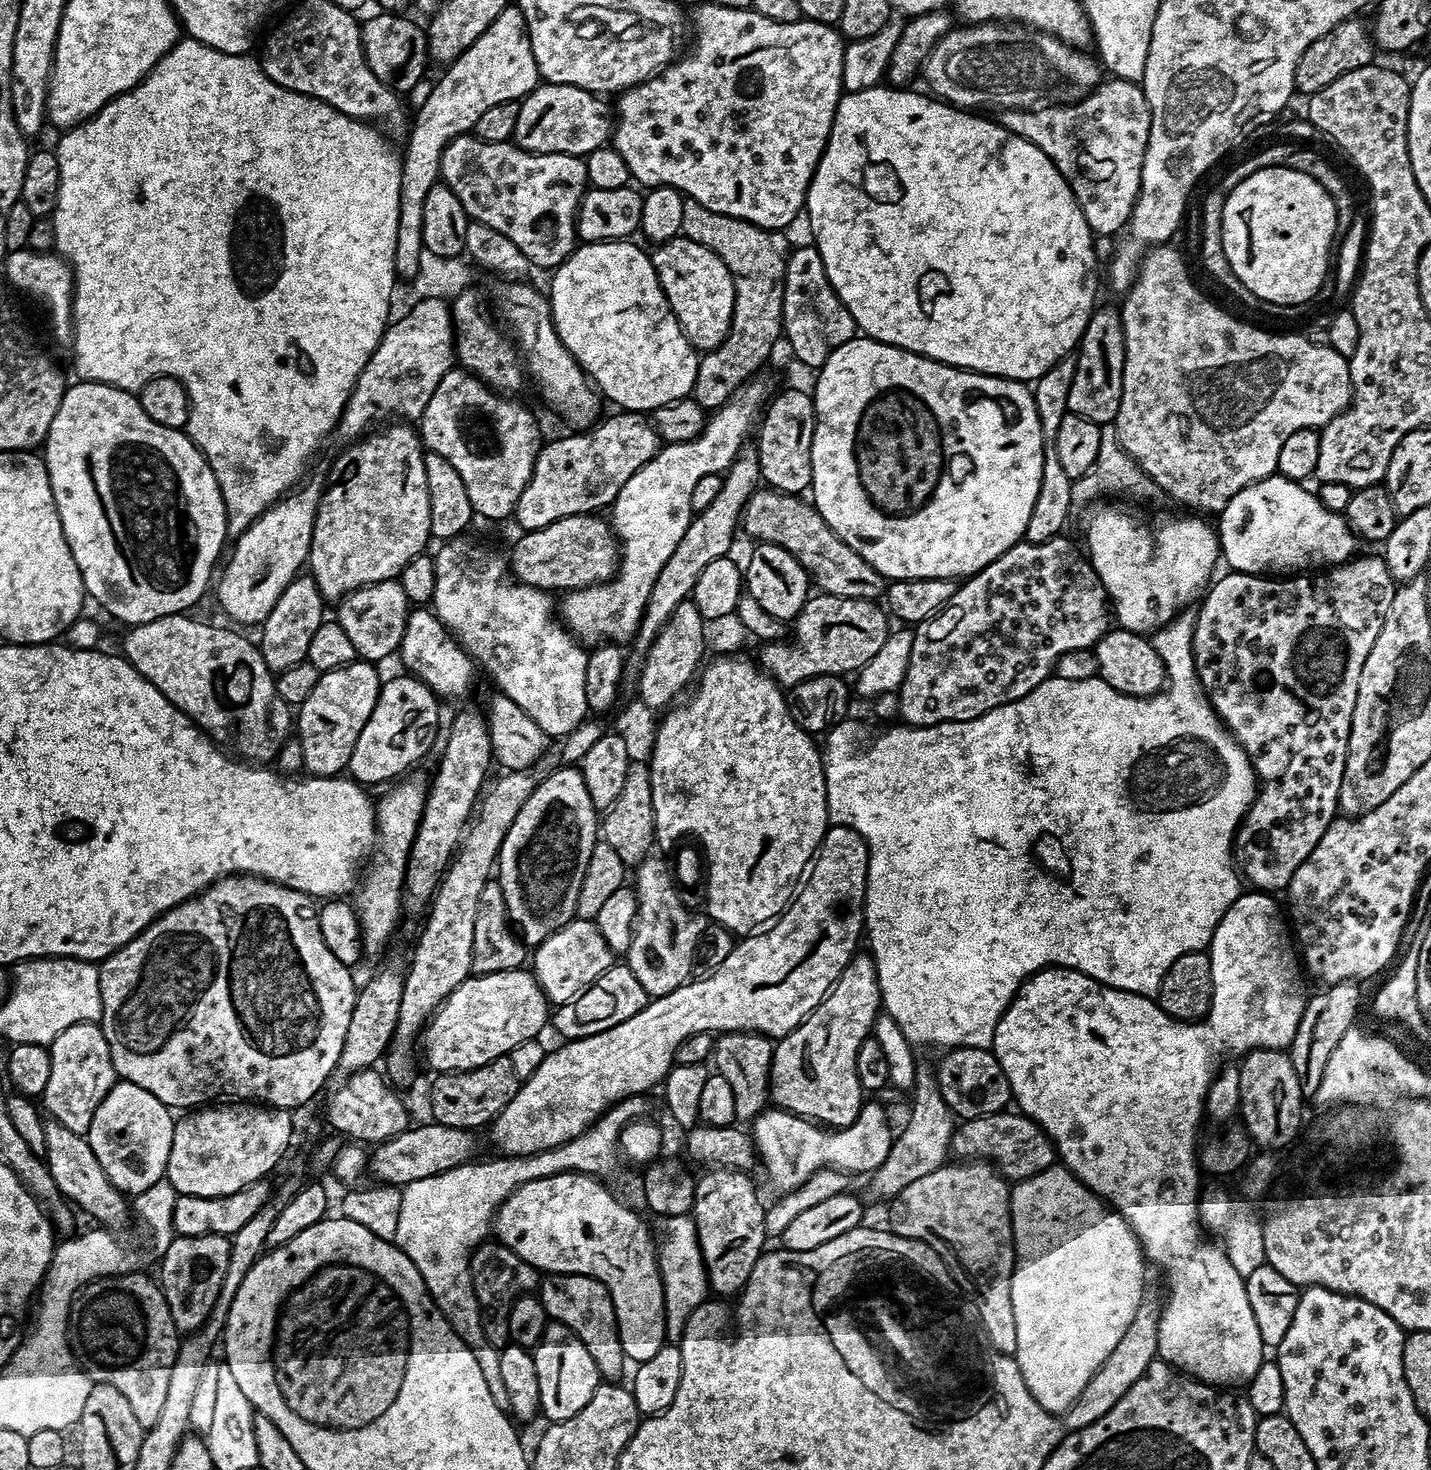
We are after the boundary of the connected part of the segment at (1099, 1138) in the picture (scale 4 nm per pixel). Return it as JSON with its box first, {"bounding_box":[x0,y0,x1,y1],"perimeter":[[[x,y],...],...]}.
{"bounding_box":[990,890,1306,1390],"perimeter":[[[1244,890],[1237,900],[1222,914],[1222,922],[1212,935],[1211,947],[1216,948],[1212,961],[1212,1005],[1207,1016],[1199,1022],[1176,1020],[1160,1009],[1159,1003],[1151,996],[1139,996],[1126,990],[1111,988],[1108,984],[1099,984],[1085,972],[1077,972],[1074,968],[1049,966],[1041,972],[1035,972],[1017,988],[1015,996],[1008,1004],[1008,1009],[1002,1018],[996,1022],[994,1038],[990,1051],[996,1055],[1006,1078],[1010,1082],[1012,1100],[1015,1107],[1024,1115],[1029,1116],[1052,1140],[1056,1147],[1056,1155],[1063,1167],[1069,1168],[1079,1180],[1101,1200],[1107,1202],[1120,1213],[1120,1217],[1134,1230],[1140,1239],[1140,1249],[1145,1257],[1152,1260],[1160,1268],[1172,1272],[1172,1293],[1168,1300],[1163,1301],[1158,1324],[1158,1346],[1156,1355],[1159,1359],[1171,1364],[1194,1380],[1201,1380],[1203,1384],[1213,1385],[1221,1390],[1236,1390],[1239,1386],[1246,1386],[1258,1374],[1258,1366],[1262,1366],[1266,1359],[1266,1349],[1262,1342],[1262,1334],[1258,1334],[1258,1322],[1254,1322],[1254,1310],[1250,1310],[1250,1298],[1246,1298],[1245,1277],[1238,1274],[1233,1257],[1228,1256],[1216,1244],[1204,1240],[1200,1222],[1200,1179],[1202,1173],[1198,1163],[1198,1137],[1200,1132],[1200,1116],[1205,1115],[1204,1099],[1212,1085],[1222,1061],[1224,1052],[1233,1052],[1236,1058],[1245,1053],[1253,1052],[1255,1048],[1291,1049],[1294,1034],[1298,1034],[1298,1022],[1302,1022],[1302,1014],[1306,1003],[1302,964],[1298,959],[1298,948],[1294,943],[1293,933],[1290,931],[1289,921],[1285,913],[1276,905],[1277,897],[1259,890]]]}

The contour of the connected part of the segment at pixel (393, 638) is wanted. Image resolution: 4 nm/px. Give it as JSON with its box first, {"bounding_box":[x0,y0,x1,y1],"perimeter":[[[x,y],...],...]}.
{"bounding_box":[334,579,410,662],"perimeter":[[[399,579],[383,580],[377,584],[368,584],[365,588],[354,590],[339,601],[340,608],[334,616],[335,623],[346,630],[357,657],[369,662],[381,662],[399,649],[404,633],[410,602],[402,590]]]}

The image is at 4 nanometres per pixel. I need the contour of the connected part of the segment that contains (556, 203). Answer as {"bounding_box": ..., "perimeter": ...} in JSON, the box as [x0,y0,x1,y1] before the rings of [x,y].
{"bounding_box":[440,134,589,270],"perimeter":[[[475,134],[454,138],[440,159],[440,180],[454,190],[469,221],[485,224],[510,238],[533,269],[554,270],[578,247],[576,214],[589,187],[583,159],[570,154],[538,154],[519,148],[515,142],[486,142]]]}

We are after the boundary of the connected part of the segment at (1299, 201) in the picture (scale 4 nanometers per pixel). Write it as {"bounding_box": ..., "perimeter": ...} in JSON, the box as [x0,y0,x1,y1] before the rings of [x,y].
{"bounding_box":[1220,165,1338,306],"perimeter":[[[1278,165],[1273,168],[1260,169],[1244,181],[1238,182],[1232,192],[1224,197],[1224,209],[1220,215],[1220,225],[1222,226],[1222,250],[1226,250],[1226,262],[1230,262],[1230,270],[1234,270],[1234,274],[1238,274],[1238,282],[1242,282],[1242,286],[1246,286],[1246,290],[1250,290],[1250,294],[1262,298],[1265,305],[1289,304],[1289,306],[1295,306],[1297,304],[1308,304],[1319,294],[1324,279],[1327,276],[1329,279],[1330,260],[1328,264],[1328,251],[1333,251],[1334,242],[1332,246],[1332,239],[1335,238],[1336,240],[1338,236],[1334,198],[1330,198],[1330,194],[1326,194],[1326,190],[1322,190],[1322,186],[1318,186],[1318,182],[1314,182],[1314,178],[1310,178],[1310,174],[1302,174],[1302,170]]]}

